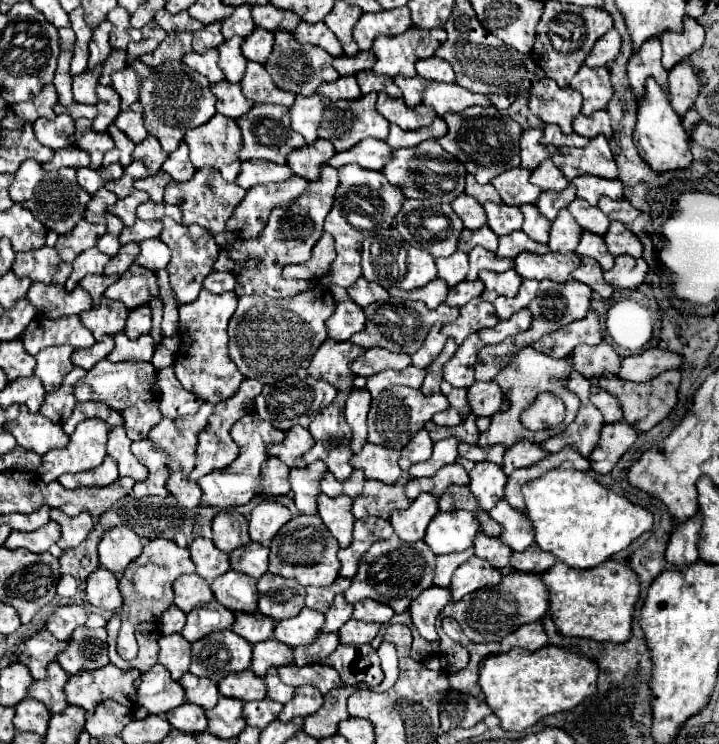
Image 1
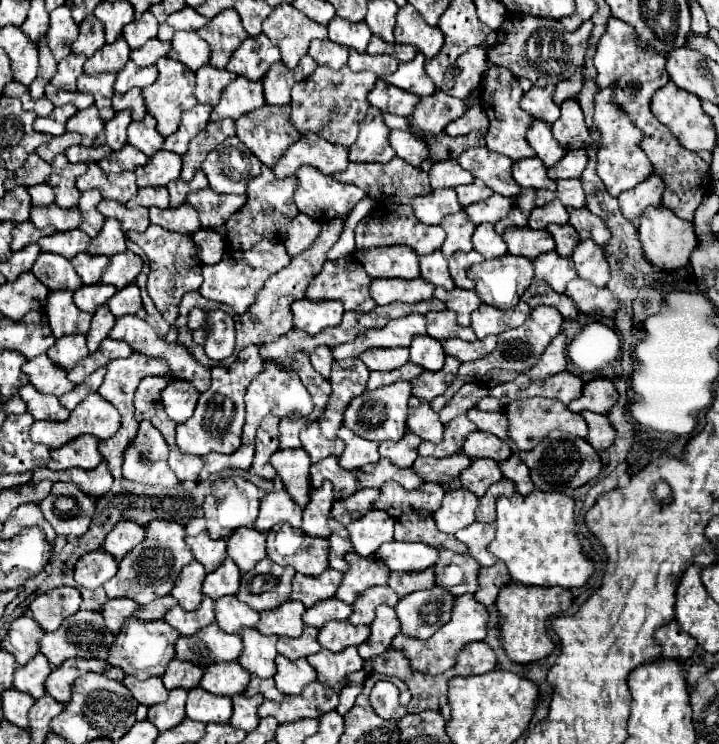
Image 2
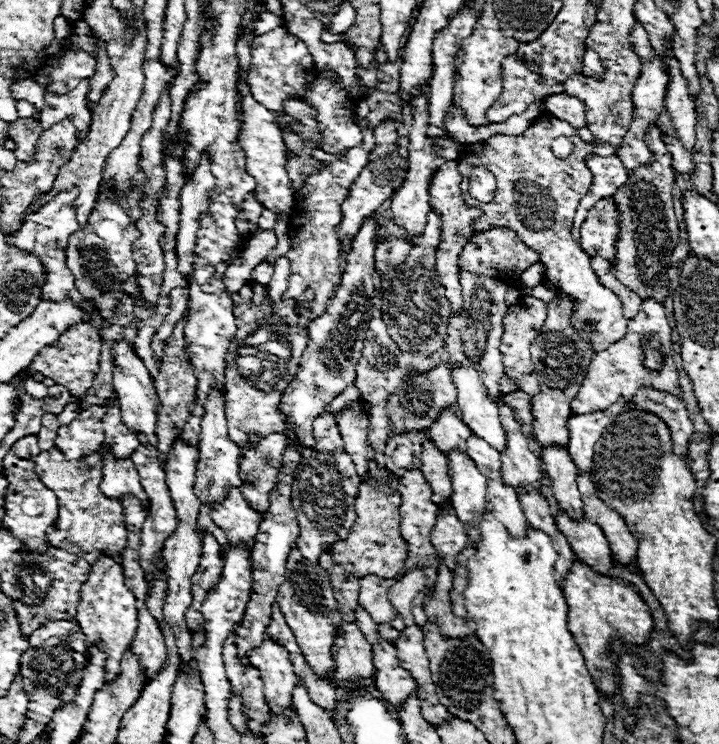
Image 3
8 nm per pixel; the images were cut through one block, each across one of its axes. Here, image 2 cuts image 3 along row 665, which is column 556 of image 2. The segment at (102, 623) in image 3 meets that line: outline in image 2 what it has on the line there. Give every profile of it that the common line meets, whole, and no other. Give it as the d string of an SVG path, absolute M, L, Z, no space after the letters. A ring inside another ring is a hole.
M532 86L520 100L520 106L532 114L538 120L544 120L548 124L556 122L560 118L560 108L554 104L552 100L552 92L554 86L544 86L544 88L536 88Z

